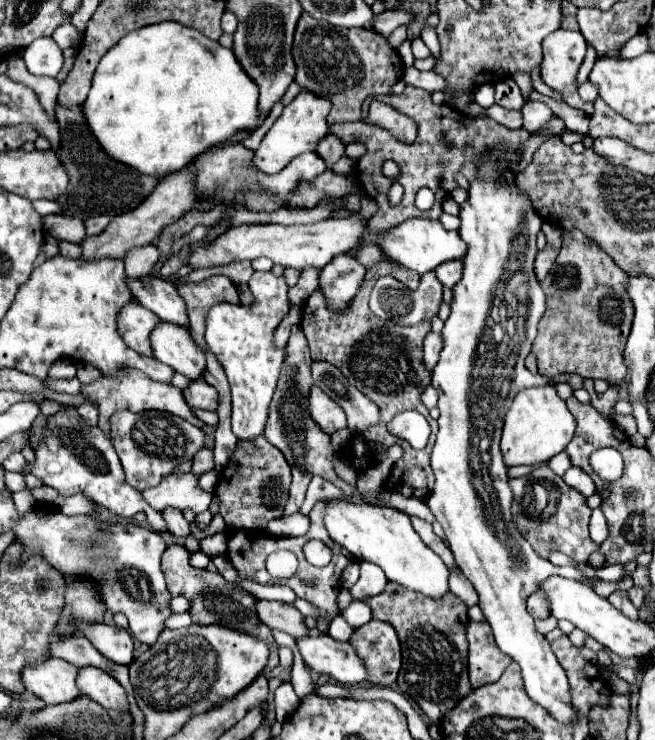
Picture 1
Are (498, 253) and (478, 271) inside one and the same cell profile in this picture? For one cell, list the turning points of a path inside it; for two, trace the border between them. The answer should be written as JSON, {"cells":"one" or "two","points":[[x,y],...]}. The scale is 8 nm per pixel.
{"cells":"one","points":[[489,264]]}

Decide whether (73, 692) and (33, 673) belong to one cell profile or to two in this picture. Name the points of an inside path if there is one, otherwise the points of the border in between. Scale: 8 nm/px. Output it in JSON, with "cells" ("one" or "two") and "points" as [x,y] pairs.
{"cells":"one","points":[[53,681]]}

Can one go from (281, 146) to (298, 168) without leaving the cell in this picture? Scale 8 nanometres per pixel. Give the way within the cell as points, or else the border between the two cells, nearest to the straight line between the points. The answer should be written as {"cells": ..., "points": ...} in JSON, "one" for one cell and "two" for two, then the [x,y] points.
{"cells":"two","points":[[255,152],[254,166],[262,170],[262,172],[266,172],[266,174],[277,174],[295,157],[301,156],[306,152],[316,151]]}

